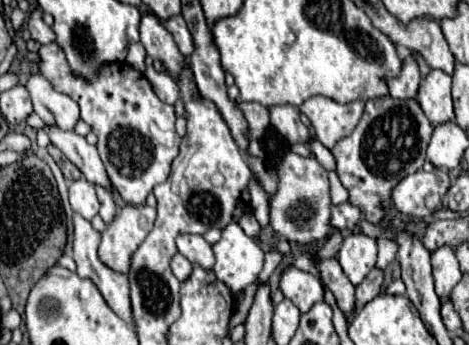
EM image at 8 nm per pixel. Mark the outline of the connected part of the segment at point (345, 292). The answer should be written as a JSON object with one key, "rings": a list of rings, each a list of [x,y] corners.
{"rings":[[[329,257],[329,259],[323,259],[319,265],[319,279],[321,283],[335,295],[341,311],[345,313],[345,317],[353,311],[355,307],[355,287],[353,283],[347,279],[347,275],[343,273],[337,257]]]}

